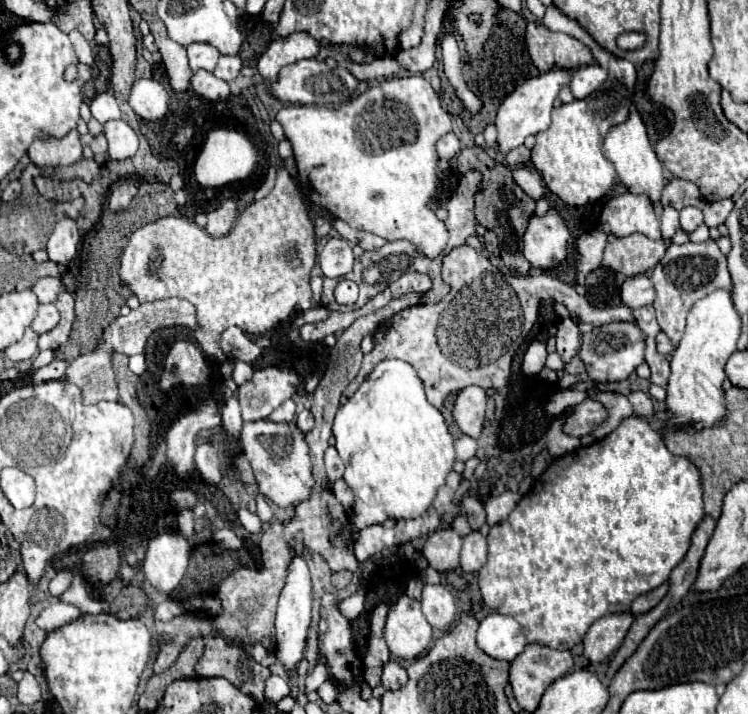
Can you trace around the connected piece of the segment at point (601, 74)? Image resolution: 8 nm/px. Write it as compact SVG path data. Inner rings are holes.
M597 63L587 65L587 67L579 67L573 71L573 77L569 81L569 89L571 89L575 99L585 99L597 87L601 87L601 83L605 79L607 79L607 71L601 69Z

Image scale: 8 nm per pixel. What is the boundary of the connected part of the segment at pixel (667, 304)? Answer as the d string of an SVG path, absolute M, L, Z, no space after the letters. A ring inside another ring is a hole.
M713 239L705 243L685 243L685 245L675 245L671 243L667 247L665 257L655 265L651 271L651 281L655 287L655 301L653 309L657 313L657 323L661 331L671 339L673 347L679 345L683 331L685 331L685 319L695 305L695 301L707 297L709 293L717 289L731 291L731 275L727 271L727 259L717 247Z

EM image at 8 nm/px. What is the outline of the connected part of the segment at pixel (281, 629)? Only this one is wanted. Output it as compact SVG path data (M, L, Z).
M295 555L289 565L289 579L279 597L279 609L277 609L277 621L275 621L275 629L277 629L275 655L287 673L291 673L291 669L295 669L303 659L303 649L307 645L307 631L311 625L311 607L313 607L313 589L311 589L309 569L305 559L301 555Z

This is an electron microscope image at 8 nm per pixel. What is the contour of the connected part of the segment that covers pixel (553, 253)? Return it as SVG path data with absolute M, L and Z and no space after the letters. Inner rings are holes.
M551 209L545 217L535 217L535 215L531 217L529 227L525 231L525 239L523 239L523 255L537 269L551 269L569 255L569 247L567 247L569 243L571 243L571 235L565 221L557 211Z

